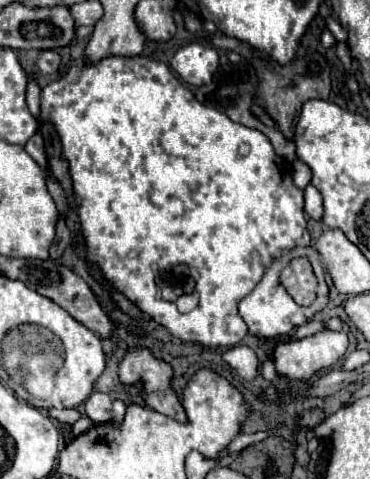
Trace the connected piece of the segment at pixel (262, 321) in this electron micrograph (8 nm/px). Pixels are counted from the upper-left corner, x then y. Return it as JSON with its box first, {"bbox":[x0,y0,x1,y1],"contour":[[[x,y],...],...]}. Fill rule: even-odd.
{"bbox":[239,246,329,338],"contour":[[[297,246],[293,250],[289,250],[287,254],[275,258],[267,268],[265,268],[265,274],[261,278],[261,282],[253,288],[253,292],[249,296],[245,296],[241,302],[239,302],[239,316],[243,318],[243,322],[247,324],[249,328],[249,334],[251,336],[257,336],[257,338],[275,338],[275,336],[287,336],[289,332],[293,332],[297,326],[305,324],[305,320],[311,320],[317,312],[321,312],[329,302],[329,288],[325,284],[325,270],[323,270],[323,264],[321,264],[321,258],[319,258],[319,252],[311,246]],[[295,256],[307,256],[313,264],[313,270],[315,270],[315,276],[319,280],[319,290],[317,290],[317,298],[311,306],[303,308],[299,304],[295,304],[295,300],[287,294],[287,290],[279,284],[279,272],[289,264],[291,258]]]}

